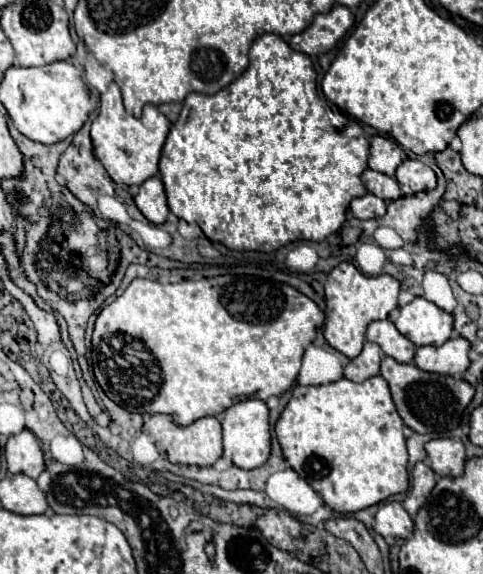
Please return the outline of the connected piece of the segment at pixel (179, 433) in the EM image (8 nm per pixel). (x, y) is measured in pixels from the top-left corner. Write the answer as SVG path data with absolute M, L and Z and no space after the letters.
M154 414L146 419L142 431L150 435L150 429L171 463L204 467L204 465L214 465L216 459L222 455L222 429L216 417L202 417L188 427L182 427L182 425L176 425L170 415Z

